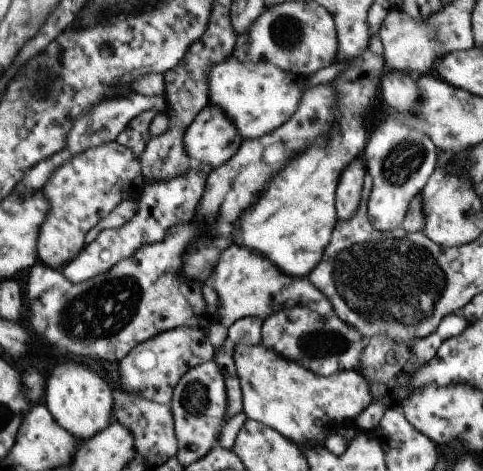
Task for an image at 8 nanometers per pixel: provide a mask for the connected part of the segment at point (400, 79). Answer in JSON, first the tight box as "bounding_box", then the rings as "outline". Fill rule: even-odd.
{"bounding_box":[378,70,416,114],"outline":[[[385,70],[379,79],[378,95],[398,114],[416,101],[416,82],[408,74]]]}

